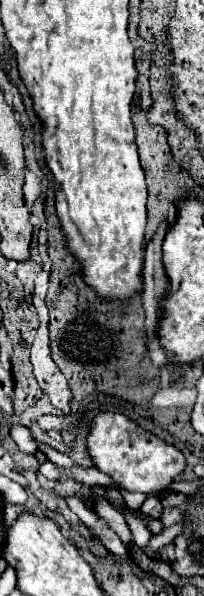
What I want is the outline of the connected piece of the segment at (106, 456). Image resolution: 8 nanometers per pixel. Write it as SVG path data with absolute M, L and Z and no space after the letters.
M112 412L100 414L92 422L88 434L88 450L94 466L112 476L122 488L130 492L152 492L152 490L164 492L168 484L174 480L174 476L178 476L186 466L184 454L178 448L142 430L136 422L128 420L124 414L112 414Z

